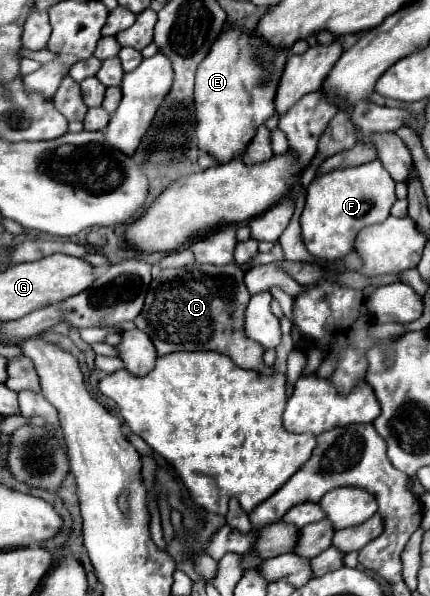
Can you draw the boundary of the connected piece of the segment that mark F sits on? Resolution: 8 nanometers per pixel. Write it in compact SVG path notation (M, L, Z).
M378 159L358 167L346 167L344 171L330 171L316 177L308 185L306 205L300 217L302 237L308 251L328 263L344 257L352 251L354 237L362 227L382 223L390 217L390 207L394 201L394 179Z

